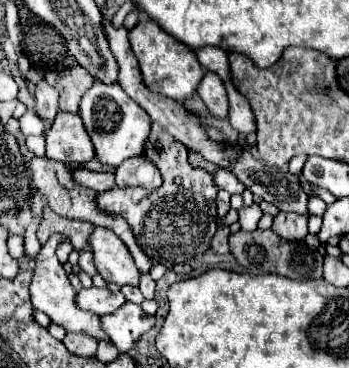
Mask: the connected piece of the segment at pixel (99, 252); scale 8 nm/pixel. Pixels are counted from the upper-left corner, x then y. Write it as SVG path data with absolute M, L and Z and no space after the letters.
M94 227L88 245L94 255L94 265L104 281L116 285L138 285L140 271L136 269L128 247L116 237L116 233L104 227Z

